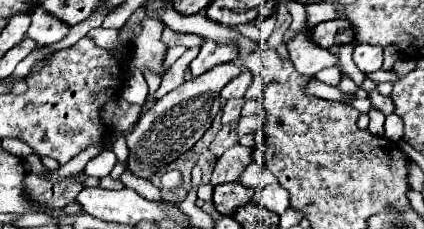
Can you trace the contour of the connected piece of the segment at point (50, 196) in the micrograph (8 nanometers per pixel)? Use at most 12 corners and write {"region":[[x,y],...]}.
{"region":[[28,173],[28,197],[40,205],[64,207],[84,189],[74,175],[50,181]]}

